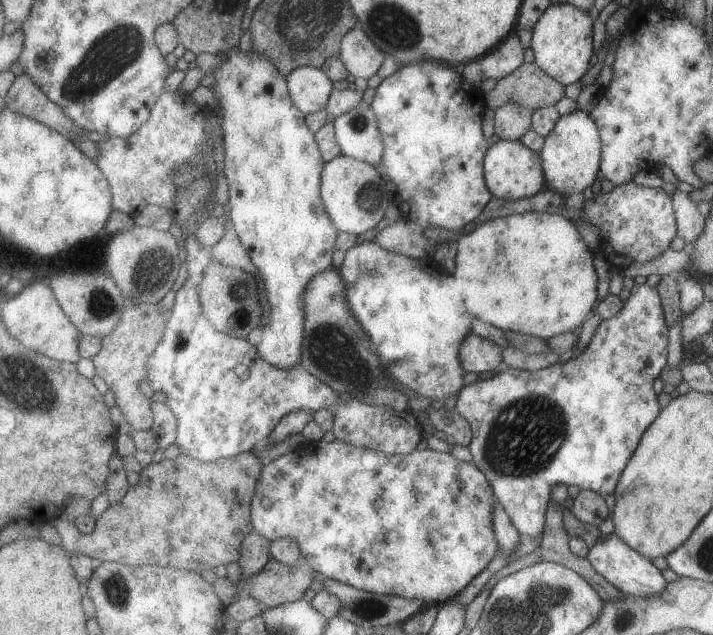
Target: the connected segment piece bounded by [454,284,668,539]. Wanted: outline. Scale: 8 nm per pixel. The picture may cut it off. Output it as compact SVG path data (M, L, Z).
M647 284L633 285L627 299L622 307L608 319L601 319L595 328L587 346L575 358L570 358L566 362L546 366L538 371L524 371L507 367L506 370L492 375L484 380L477 379L474 383L465 384L456 396L455 410L470 424L472 437L468 448L472 455L471 462L483 473L487 482L492 488L495 500L505 509L507 516L518 530L519 535L527 535L536 539L536 536L543 532L546 519L546 508L550 501L550 492L554 485L577 485L581 491L593 491L602 497L612 495L616 487L619 475L625 468L627 461L631 458L632 452L639 444L639 439L647 425L650 425L659 414L661 408L657 403L657 395L653 391L651 384L658 376L660 370L665 366L667 356L667 326L664 321L662 304L656 287Z

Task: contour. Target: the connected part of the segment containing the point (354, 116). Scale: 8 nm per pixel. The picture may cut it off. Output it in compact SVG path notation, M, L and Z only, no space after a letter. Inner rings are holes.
M361 101L359 106L336 117L334 125L343 154L373 166L381 164L385 143L371 104Z

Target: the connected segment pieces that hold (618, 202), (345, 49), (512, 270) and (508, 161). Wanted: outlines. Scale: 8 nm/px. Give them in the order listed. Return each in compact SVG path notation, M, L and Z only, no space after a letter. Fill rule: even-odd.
M632 180L615 185L609 192L599 191L583 206L580 216L597 228L598 251L611 268L619 270L633 263L638 266L663 254L676 235L671 196L659 187L643 187Z
M359 25L344 36L340 57L352 78L362 77L368 80L379 72L387 54L369 38Z
M526 212L517 214L517 216L507 216L507 218L499 218L499 220L489 220L477 225L472 232L464 233L456 241L455 255L455 272L453 278L459 282L460 295L462 299L467 300L467 308L471 308L471 314L475 314L481 322L487 322L491 326L497 326L502 331L511 331L523 333L524 335L542 338L544 341L549 337L571 333L575 328L582 324L592 313L594 304L597 302L597 274L593 269L593 252L585 245L583 238L577 232L575 225L565 217L542 212Z
M498 139L490 143L484 152L482 169L484 183L491 196L506 201L530 197L539 192L546 181L542 173L540 156L527 148L519 139Z

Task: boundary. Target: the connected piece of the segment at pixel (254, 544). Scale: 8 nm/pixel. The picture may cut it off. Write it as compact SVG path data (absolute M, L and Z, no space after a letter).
M257 531L246 536L242 546L242 557L238 562L243 576L257 575L267 563L274 561L270 549L271 543L272 541Z

